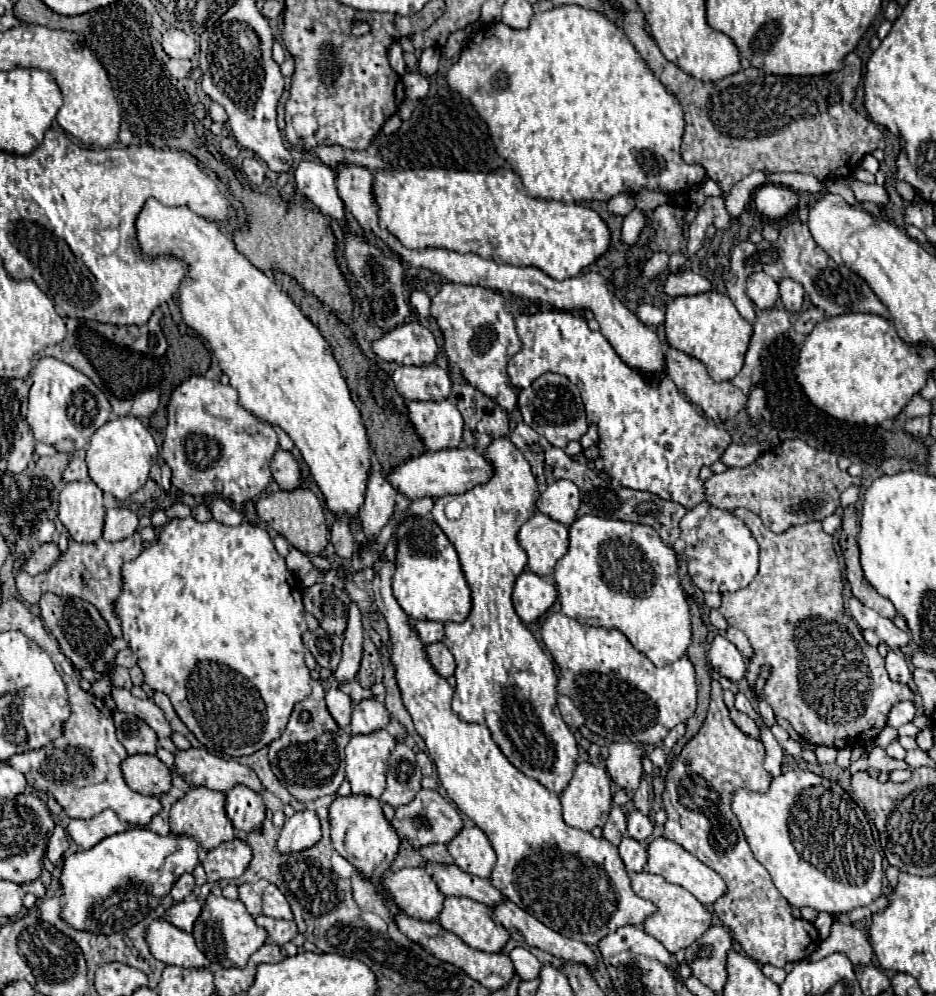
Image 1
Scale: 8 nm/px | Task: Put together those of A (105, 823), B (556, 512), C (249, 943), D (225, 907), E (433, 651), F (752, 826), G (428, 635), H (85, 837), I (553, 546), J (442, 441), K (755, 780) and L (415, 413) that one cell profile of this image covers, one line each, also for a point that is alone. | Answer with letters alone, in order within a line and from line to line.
A H
B
C D
E
F
G
I
J L
K

